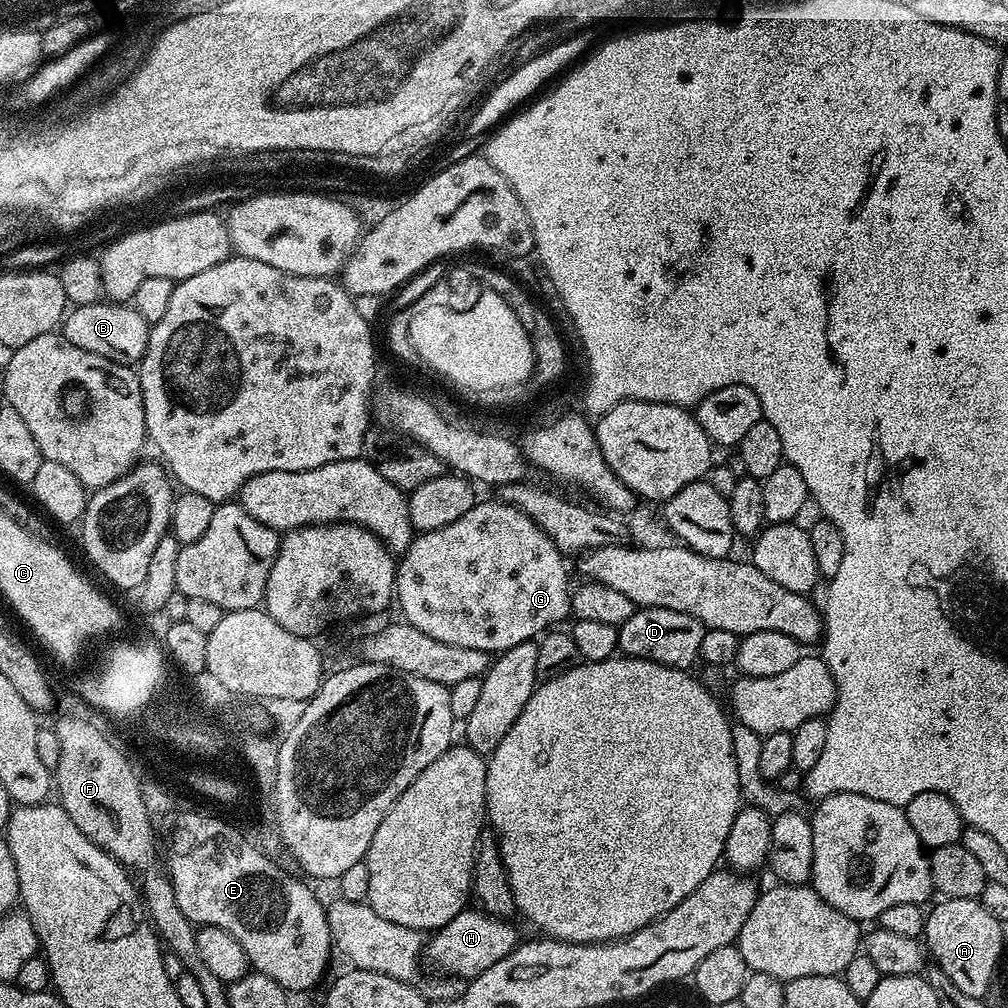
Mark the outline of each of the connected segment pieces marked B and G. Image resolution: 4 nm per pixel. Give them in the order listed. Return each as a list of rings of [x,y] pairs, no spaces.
[[[101,302],[73,307],[62,321],[62,334],[74,346],[119,364],[135,365],[148,349],[150,325],[138,310],[124,302]]]
[[[496,498],[481,499],[450,526],[421,532],[413,539],[396,565],[394,600],[400,603],[401,617],[422,634],[450,646],[470,646],[470,650],[499,654],[519,643],[535,641],[545,630],[559,625],[559,620],[569,619],[572,598],[564,564],[566,558],[558,546],[522,510],[513,504],[501,504]]]

